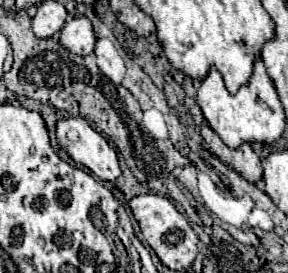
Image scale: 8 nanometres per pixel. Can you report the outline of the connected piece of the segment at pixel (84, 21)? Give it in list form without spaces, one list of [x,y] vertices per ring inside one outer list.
[[[86,16],[70,18],[60,30],[60,44],[72,54],[80,54],[80,56],[92,54],[96,44],[92,22]]]

